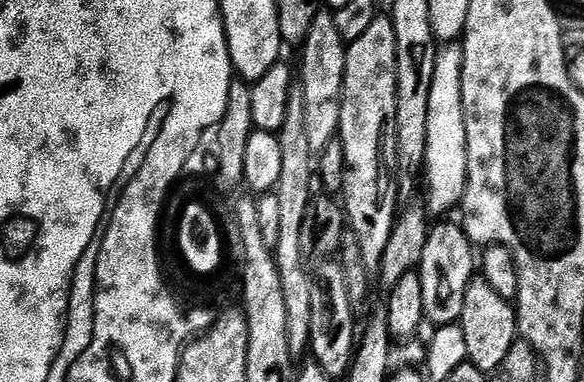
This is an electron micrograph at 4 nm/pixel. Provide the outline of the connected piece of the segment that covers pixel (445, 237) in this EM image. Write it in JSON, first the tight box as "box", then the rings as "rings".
{"box":[420,224,476,326],"rings":[[[461,224],[455,225],[434,225],[428,235],[428,243],[424,247],[420,272],[420,284],[423,287],[423,311],[427,322],[435,321],[435,326],[452,325],[459,320],[464,307],[465,292],[469,283],[476,276],[476,249],[469,237],[466,235],[465,228]]]}

